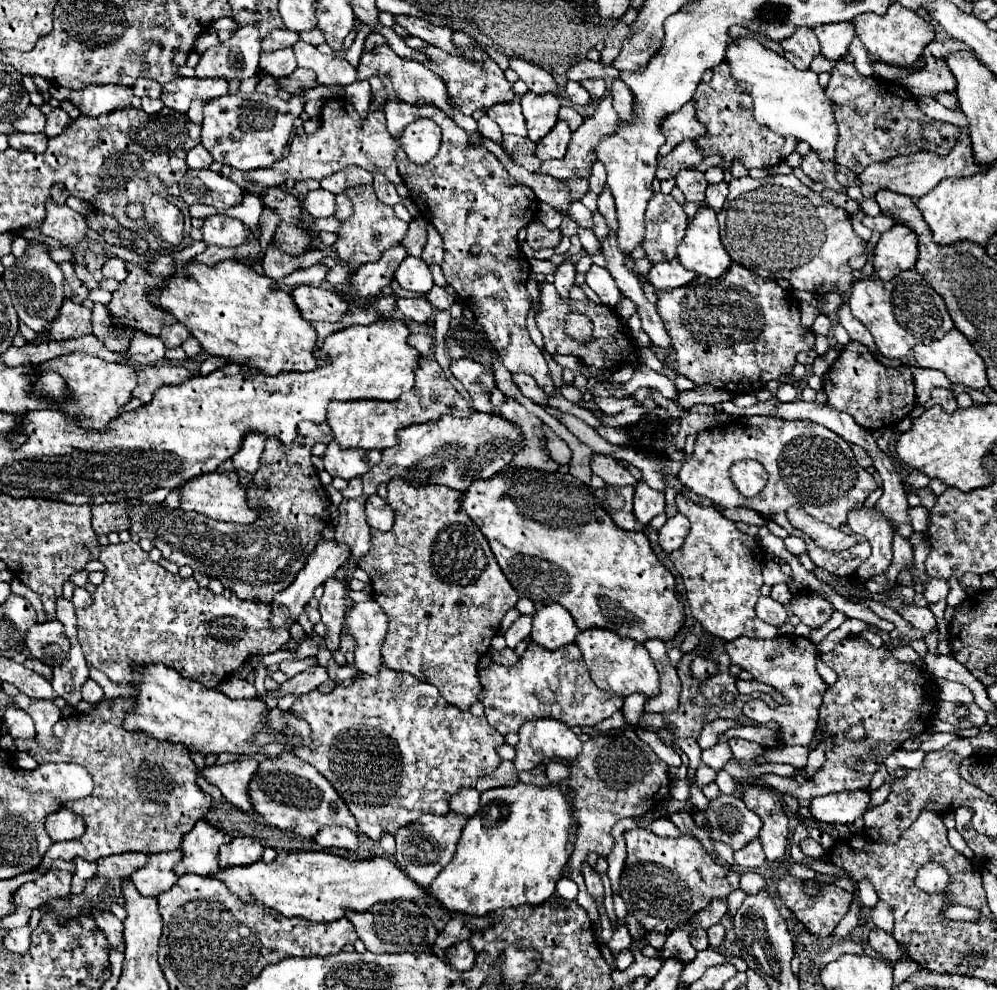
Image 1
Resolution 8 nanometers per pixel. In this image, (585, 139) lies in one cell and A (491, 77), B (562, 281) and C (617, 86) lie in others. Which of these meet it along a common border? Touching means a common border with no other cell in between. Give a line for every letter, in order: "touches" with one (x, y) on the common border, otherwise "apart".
A: apart
B: apart
C: touches (613, 107)

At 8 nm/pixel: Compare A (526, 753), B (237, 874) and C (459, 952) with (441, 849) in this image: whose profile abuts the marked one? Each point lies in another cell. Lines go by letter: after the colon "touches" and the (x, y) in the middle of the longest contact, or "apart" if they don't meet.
A: apart
B: touches (396, 865)
C: apart

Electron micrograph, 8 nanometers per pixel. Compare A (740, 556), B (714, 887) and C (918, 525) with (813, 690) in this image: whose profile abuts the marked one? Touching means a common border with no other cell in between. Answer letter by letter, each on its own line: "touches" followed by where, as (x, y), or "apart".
A: touches (753, 637)
B: apart
C: apart

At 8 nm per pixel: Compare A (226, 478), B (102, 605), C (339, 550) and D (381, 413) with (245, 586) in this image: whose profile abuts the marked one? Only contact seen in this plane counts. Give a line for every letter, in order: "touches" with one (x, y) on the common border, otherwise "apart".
A: touches (226, 521)
B: touches (246, 598)
C: touches (298, 571)
D: touches (330, 428)

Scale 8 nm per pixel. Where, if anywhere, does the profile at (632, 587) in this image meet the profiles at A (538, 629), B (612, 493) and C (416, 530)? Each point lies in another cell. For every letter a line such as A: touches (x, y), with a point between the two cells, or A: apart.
A: touches (565, 609)
B: touches (616, 525)
C: touches (489, 546)

